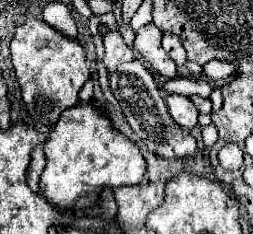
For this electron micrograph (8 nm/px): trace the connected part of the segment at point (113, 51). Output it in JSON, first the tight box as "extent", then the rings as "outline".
{"extent":[102,29,134,73],"outline":[[[108,29],[104,33],[102,41],[104,41],[104,49],[106,49],[106,55],[104,55],[102,63],[104,63],[104,67],[106,67],[108,73],[114,73],[118,63],[124,63],[124,61],[132,61],[134,59],[132,57],[132,51],[128,49],[128,45],[124,43],[124,39],[122,39],[122,35],[118,31]]]}

